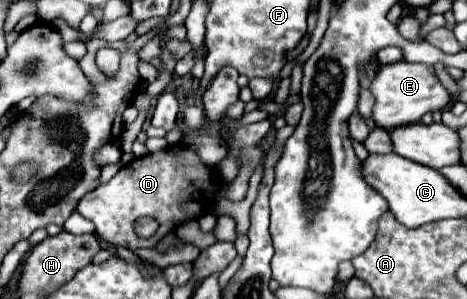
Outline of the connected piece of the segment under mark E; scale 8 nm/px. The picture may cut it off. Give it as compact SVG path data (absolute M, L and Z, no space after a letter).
M407 61L381 65L375 79L371 81L371 93L375 97L373 121L377 123L377 127L383 127L387 131L399 125L419 123L427 111L441 111L451 101L447 89L439 83L431 67Z

